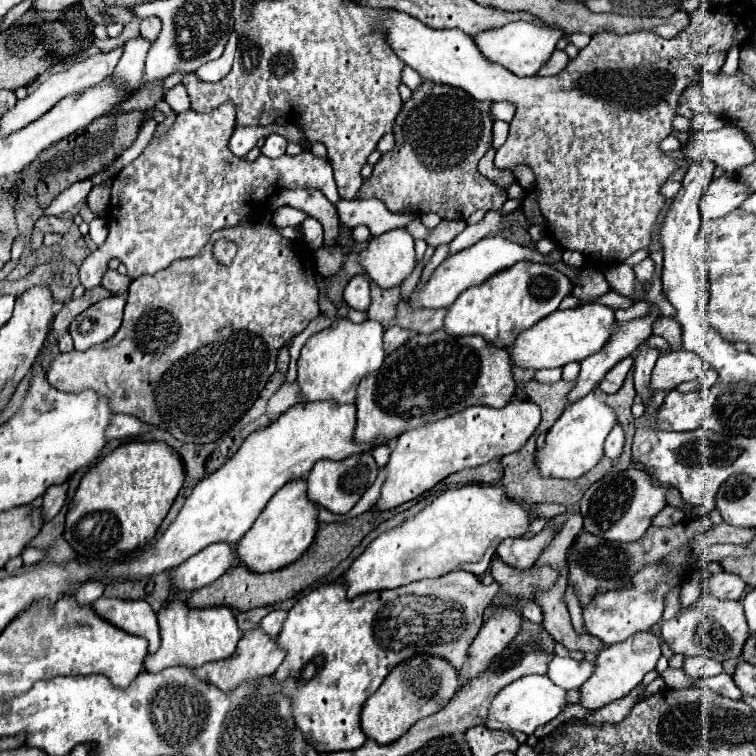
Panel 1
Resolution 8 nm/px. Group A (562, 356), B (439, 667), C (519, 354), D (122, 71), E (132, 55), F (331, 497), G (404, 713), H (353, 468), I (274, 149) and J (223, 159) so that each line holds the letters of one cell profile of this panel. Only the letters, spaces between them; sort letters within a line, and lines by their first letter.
A C
B G
D E
F H
I
J

